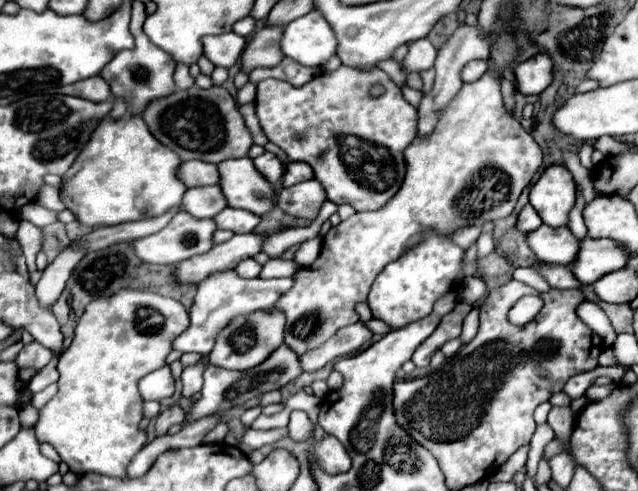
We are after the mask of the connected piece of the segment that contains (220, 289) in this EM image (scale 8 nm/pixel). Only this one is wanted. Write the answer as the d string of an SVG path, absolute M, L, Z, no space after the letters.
M233 268L231 270L223 270L223 272L215 272L211 274L207 280L203 280L199 284L197 296L193 300L193 308L189 312L191 316L191 326L175 338L173 348L181 350L181 352L199 352L199 354L207 354L207 350L211 350L215 346L215 336L219 334L219 330L223 330L231 320L235 320L237 316L245 316L251 314L255 310L265 310L271 308L277 298L287 292L293 286L291 278L273 278L273 280L245 280L241 278Z

